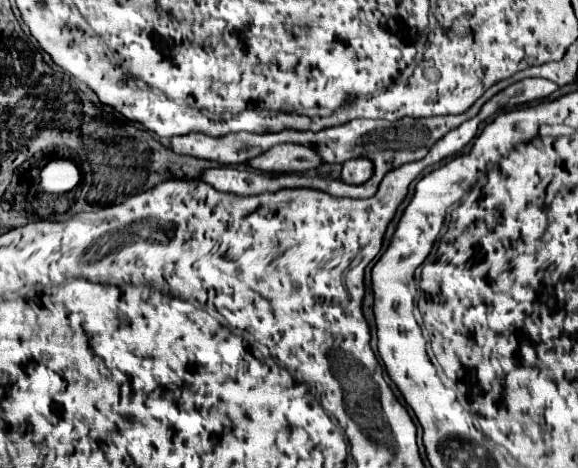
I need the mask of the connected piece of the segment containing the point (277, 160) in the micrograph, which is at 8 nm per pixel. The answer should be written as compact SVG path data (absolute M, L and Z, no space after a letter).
M282 143L272 147L262 157L248 161L254 169L262 171L278 171L278 173L300 173L314 167L320 167L324 161L322 157L308 145L300 143Z

